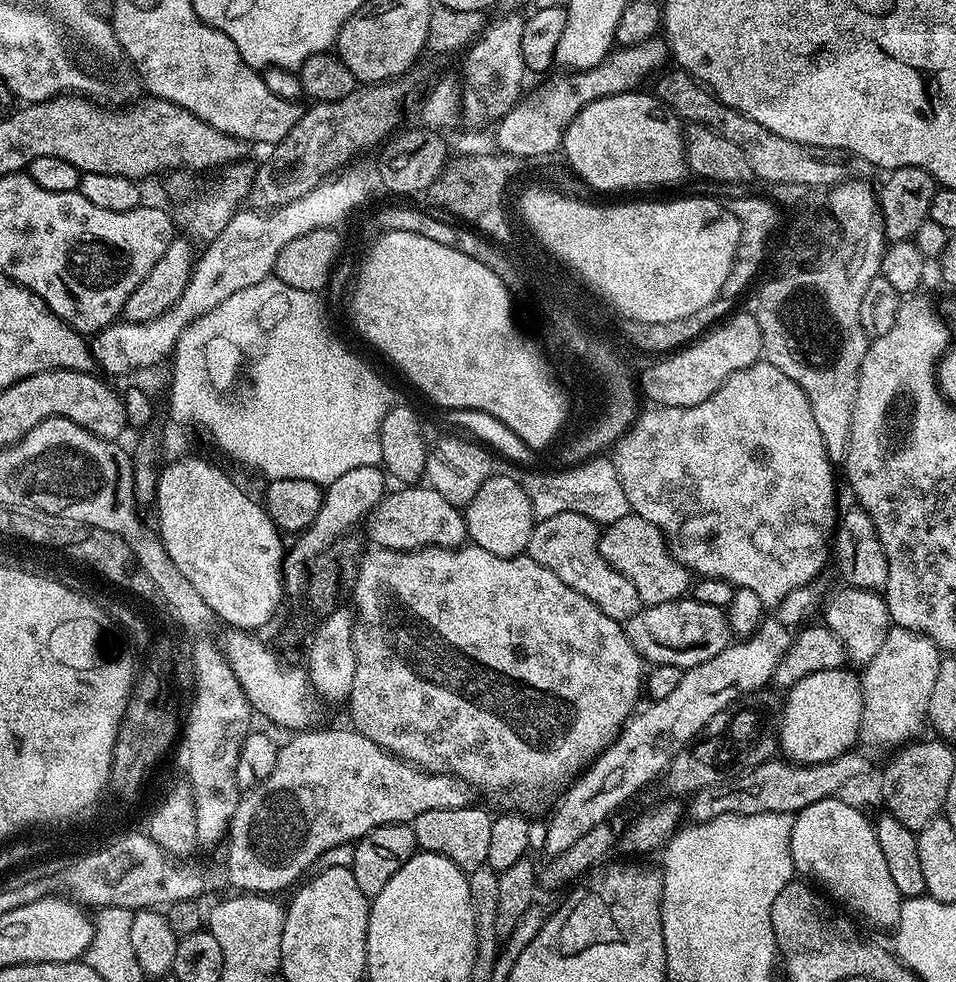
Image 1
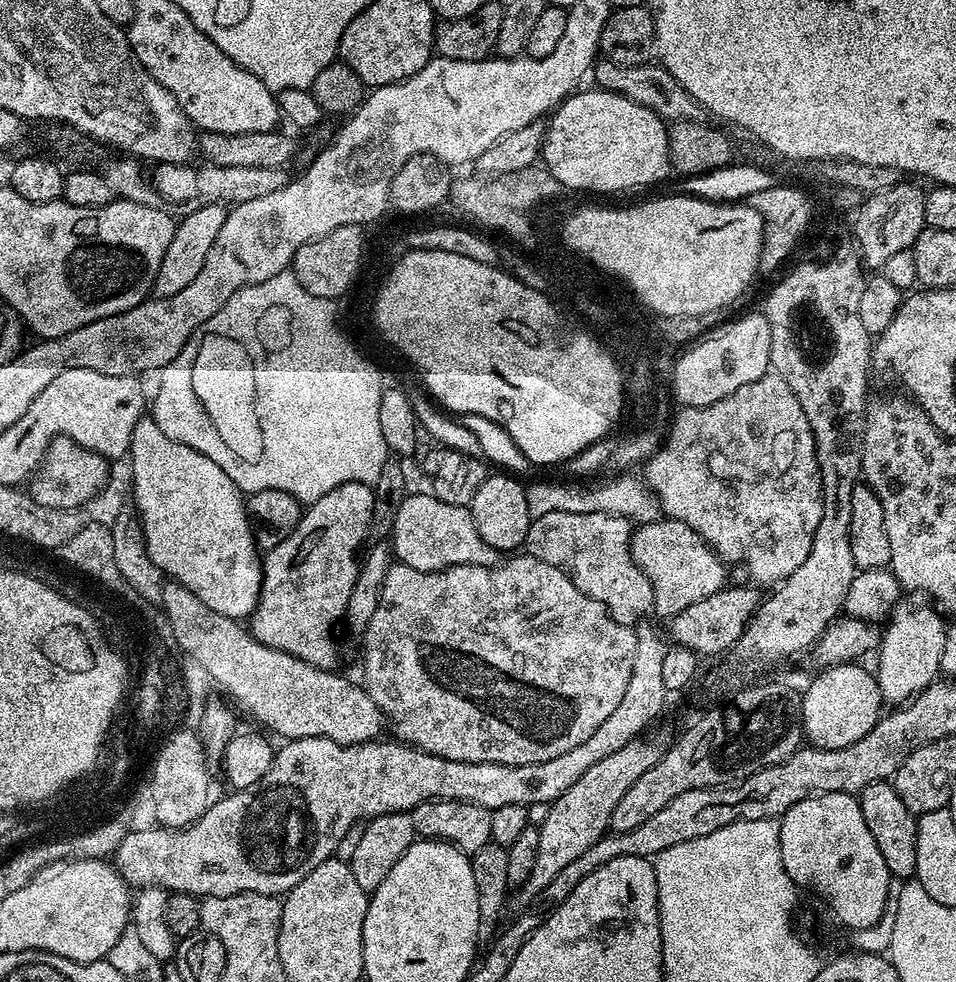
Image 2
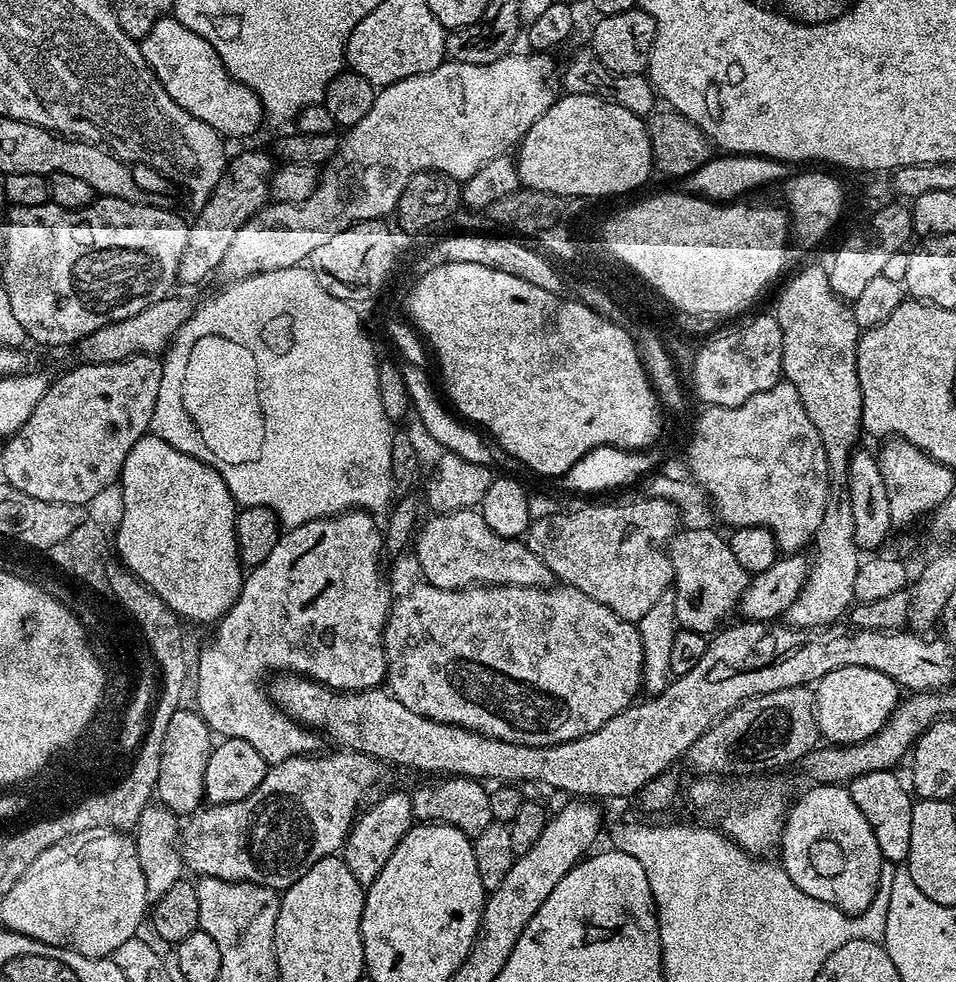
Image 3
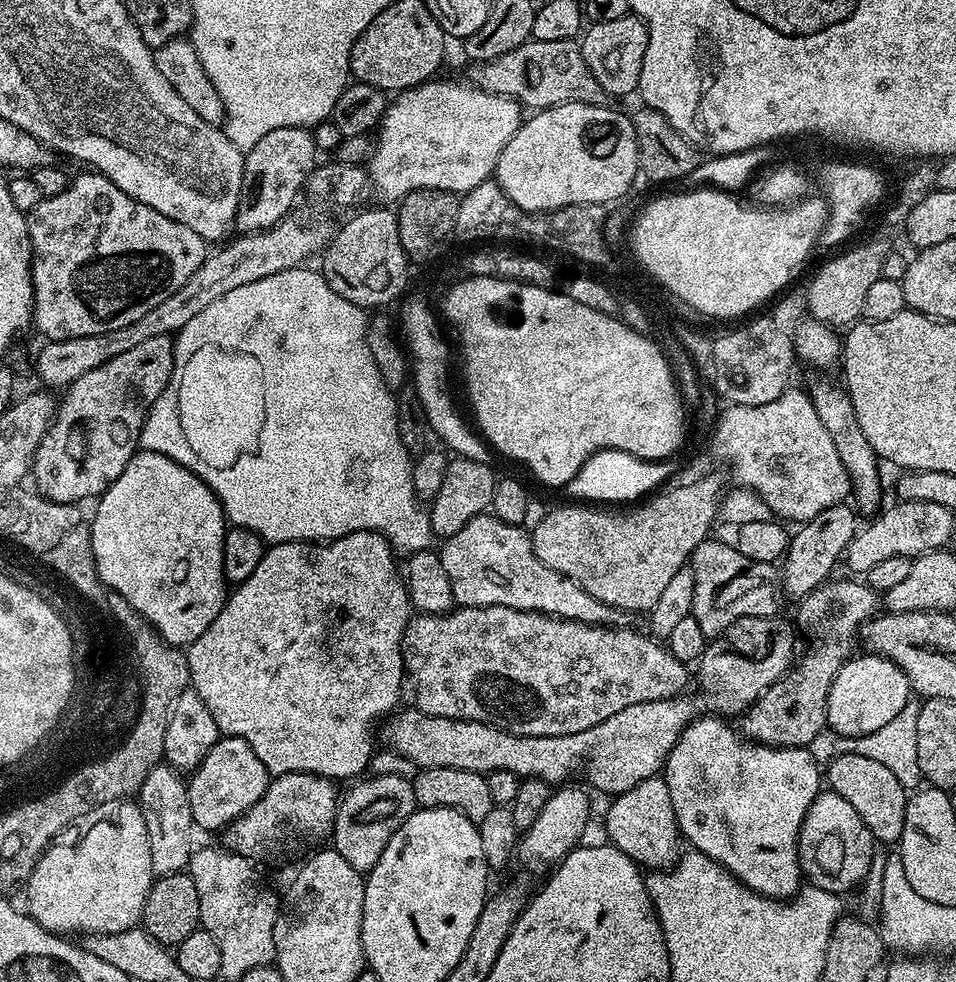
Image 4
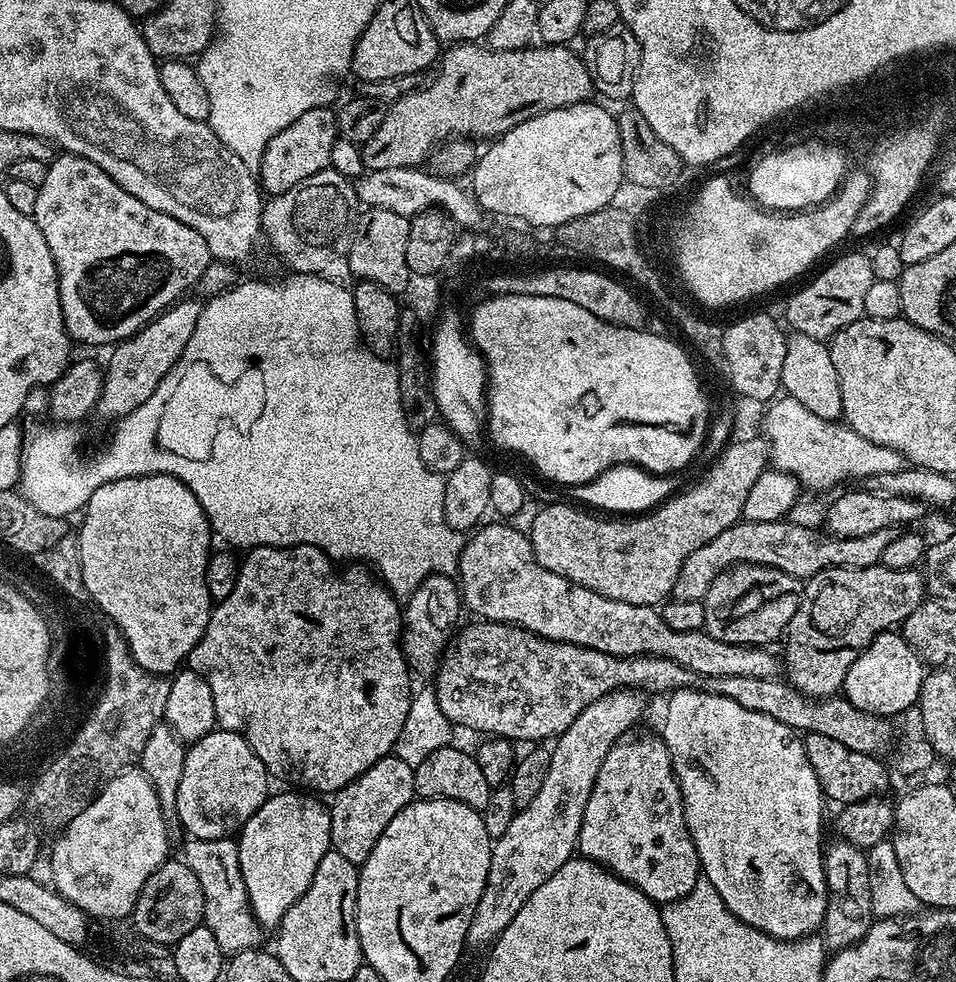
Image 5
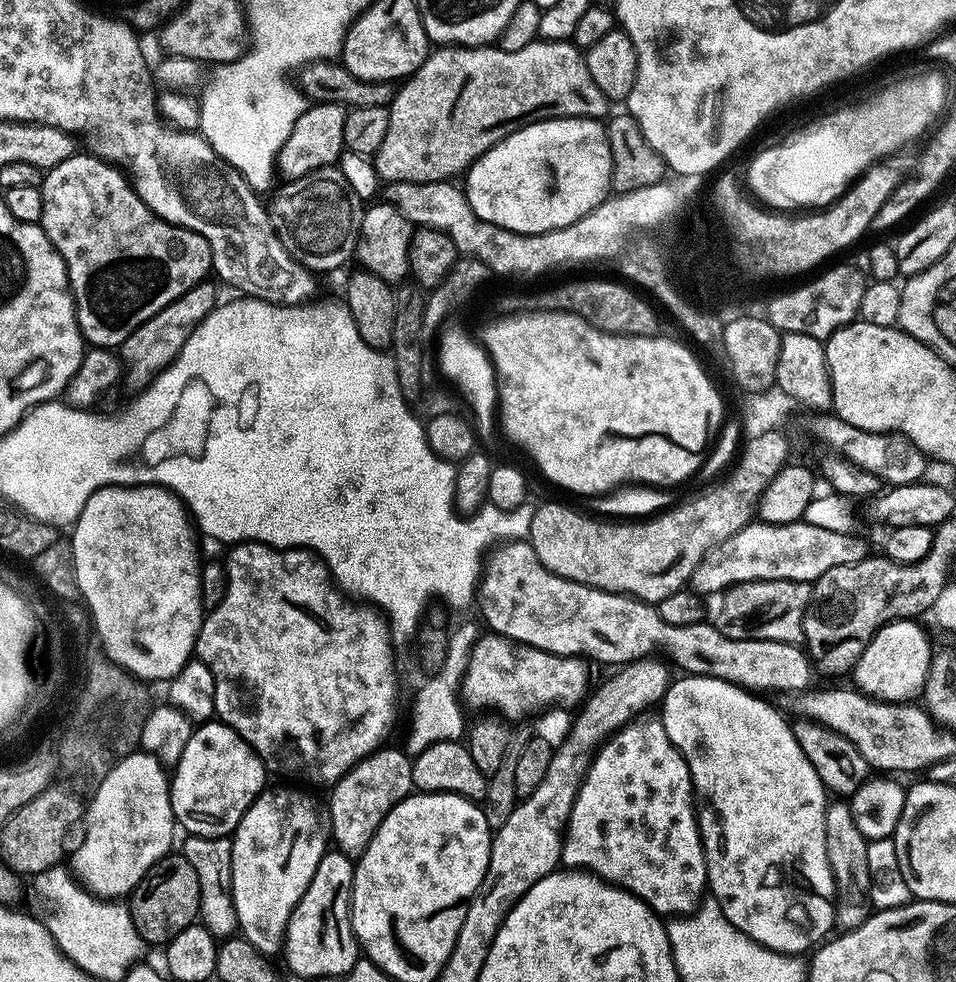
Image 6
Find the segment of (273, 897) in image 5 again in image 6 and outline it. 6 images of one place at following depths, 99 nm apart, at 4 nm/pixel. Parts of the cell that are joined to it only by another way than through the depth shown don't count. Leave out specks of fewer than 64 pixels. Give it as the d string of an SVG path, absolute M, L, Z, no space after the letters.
M288 786L292 788L272 788L261 792L259 798L251 804L246 810L246 814L242 818L242 822L238 822L236 831L232 833L230 839L232 842L232 897L234 898L234 910L236 911L236 923L239 931L242 933L243 939L249 940L254 947L265 958L272 958L272 955L279 953L284 946L284 935L288 929L290 922L290 914L298 906L298 902L302 898L302 894L306 894L306 890L310 886L310 882L314 878L314 870L318 870L318 862L322 862L325 852L330 848L330 821L326 815L322 804L319 804L314 797L308 792L299 792L299 787Z

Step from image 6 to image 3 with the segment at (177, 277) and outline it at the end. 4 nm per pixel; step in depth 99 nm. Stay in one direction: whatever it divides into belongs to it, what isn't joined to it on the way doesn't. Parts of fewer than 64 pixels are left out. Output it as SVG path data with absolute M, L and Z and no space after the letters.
M100 196L84 208L78 210L66 210L54 203L42 206L18 206L9 207L8 225L4 228L4 280L2 286L10 298L10 307L14 317L18 318L19 325L25 330L27 339L33 344L49 344L52 348L60 348L63 344L79 345L94 330L102 326L110 326L114 322L122 322L126 318L134 318L134 314L142 314L148 306L154 306L154 302L162 302L167 296L173 295L178 281L178 262L182 262L182 250L188 245L188 224L180 216L175 216L168 208L155 208L149 204L135 204L122 198L110 198Z

